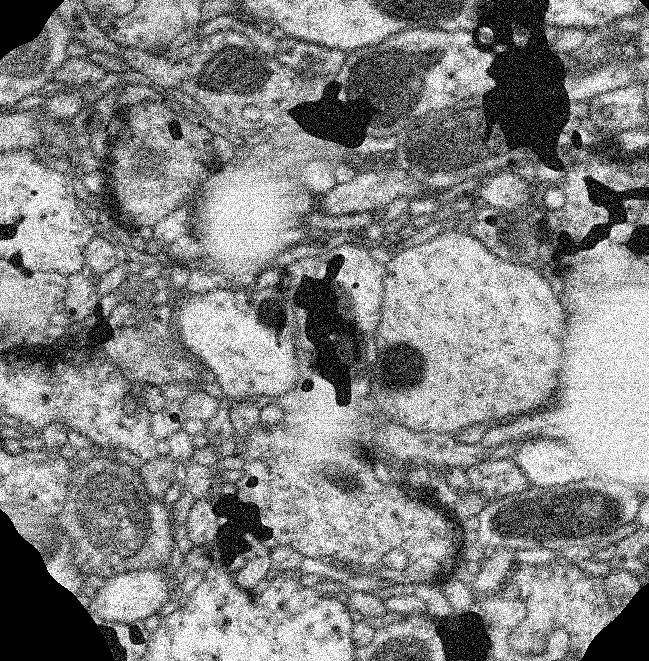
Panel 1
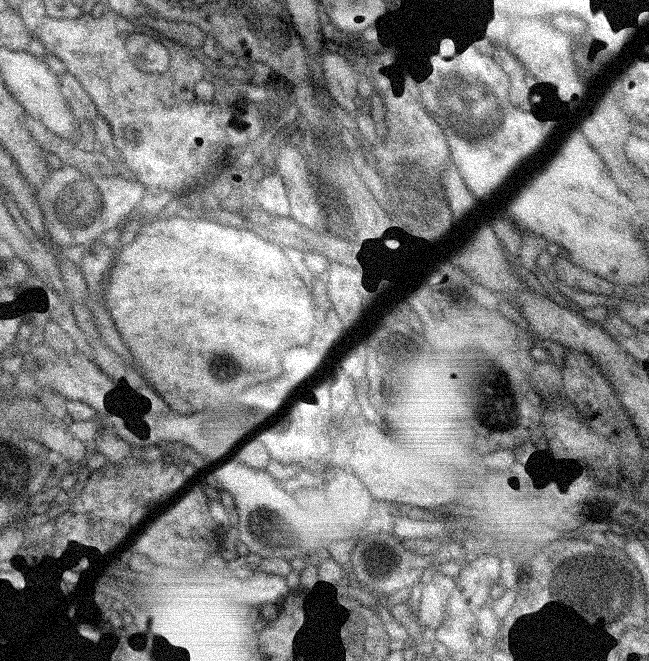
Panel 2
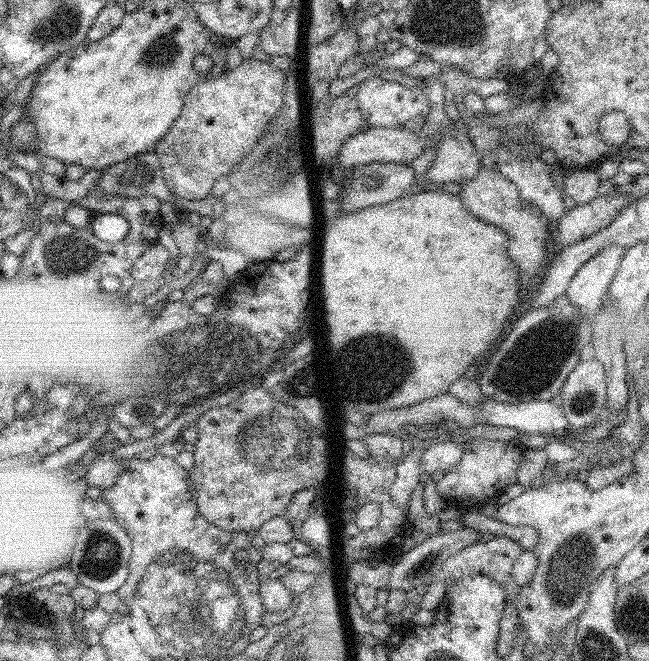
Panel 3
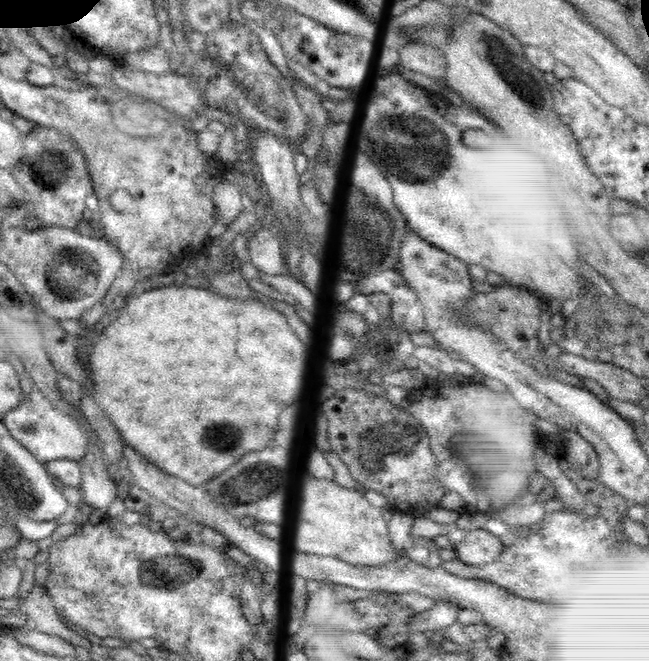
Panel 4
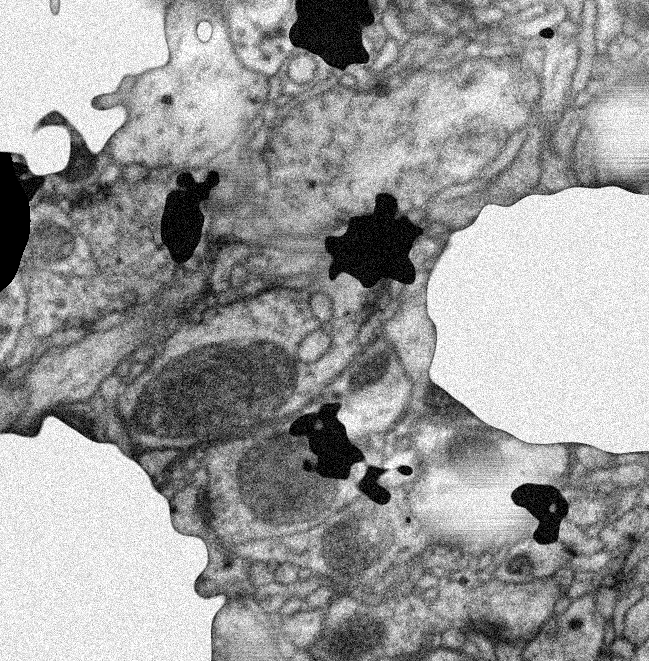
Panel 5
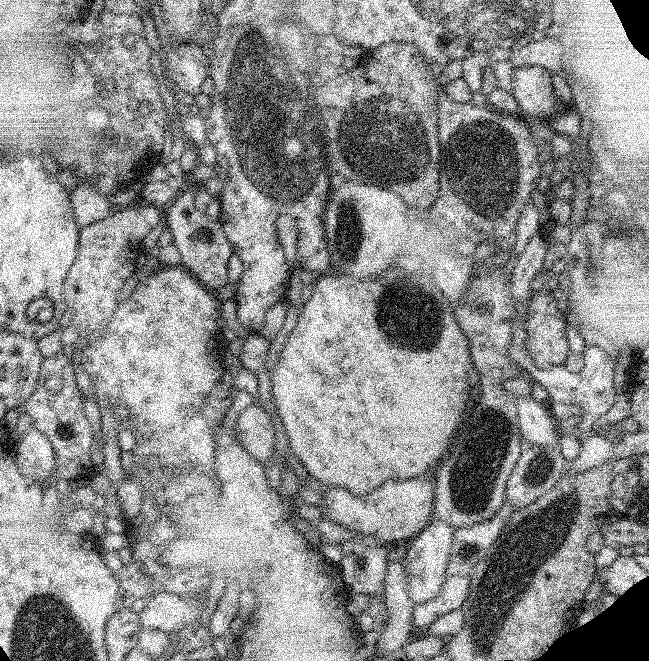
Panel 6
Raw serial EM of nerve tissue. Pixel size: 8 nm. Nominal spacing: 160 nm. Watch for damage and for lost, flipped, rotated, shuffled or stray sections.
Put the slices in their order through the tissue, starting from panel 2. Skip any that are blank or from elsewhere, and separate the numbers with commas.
2, 4, 1, 3, 6, 5

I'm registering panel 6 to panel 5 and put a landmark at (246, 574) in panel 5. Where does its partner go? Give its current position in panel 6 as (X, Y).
(438, 49)

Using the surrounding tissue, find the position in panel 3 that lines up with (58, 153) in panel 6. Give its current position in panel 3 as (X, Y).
(82, 167)

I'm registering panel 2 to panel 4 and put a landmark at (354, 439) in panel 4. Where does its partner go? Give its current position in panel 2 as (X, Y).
(378, 356)

